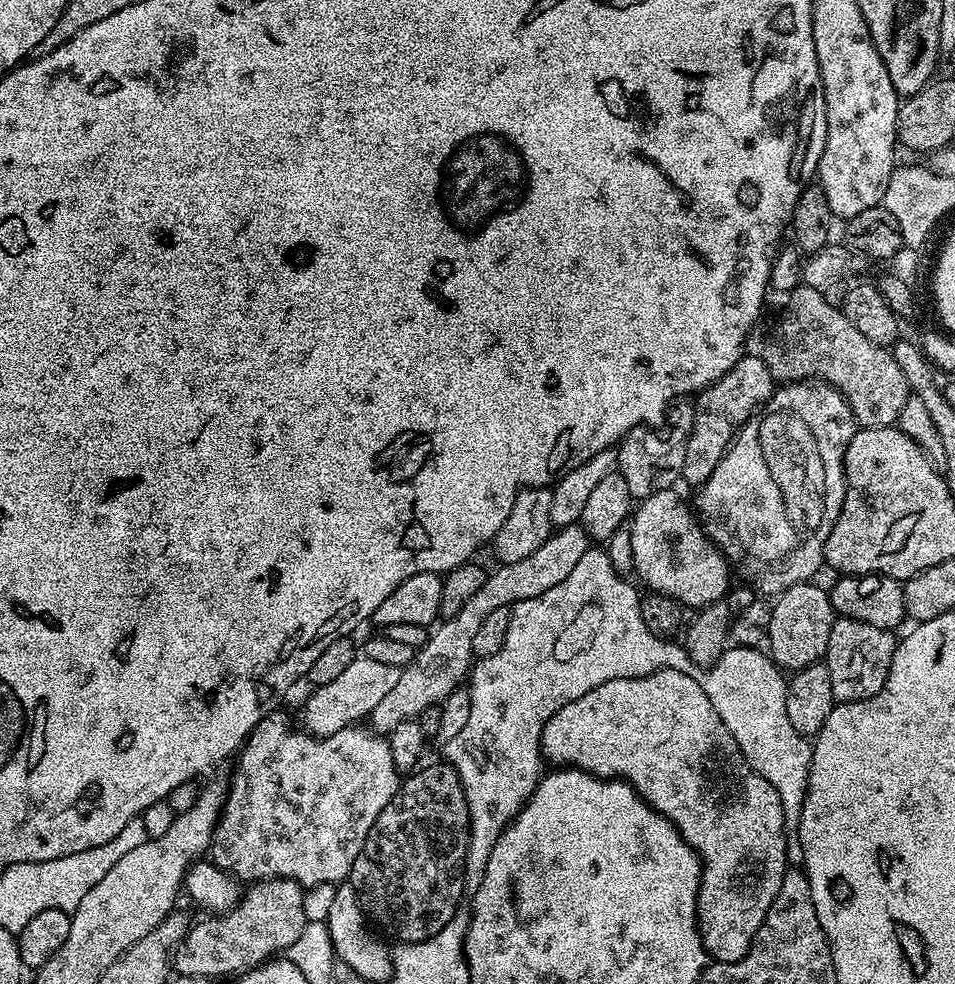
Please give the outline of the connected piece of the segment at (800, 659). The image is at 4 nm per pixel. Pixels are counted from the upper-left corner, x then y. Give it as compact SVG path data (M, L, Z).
M805 582L790 586L775 597L770 614L770 630L766 641L767 655L772 657L776 667L788 674L801 672L806 666L823 661L826 646L830 646L830 630L837 620L832 609L832 597L816 585Z

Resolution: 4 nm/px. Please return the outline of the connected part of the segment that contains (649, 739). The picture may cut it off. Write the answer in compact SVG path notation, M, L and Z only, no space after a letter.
M663 668L649 676L642 678L630 678L629 680L611 680L594 690L590 694L582 694L569 704L563 704L553 716L544 724L542 738L540 739L540 751L543 759L552 763L552 766L567 766L581 768L591 776L601 780L624 780L636 793L651 806L655 812L663 812L666 819L672 821L672 825L680 832L680 837L696 851L702 865L702 879L700 881L700 893L696 899L696 914L700 935L704 941L704 950L715 963L729 964L738 962L752 949L752 940L756 931L762 926L774 898L784 881L784 873L789 871L788 855L786 854L786 834L784 833L784 811L782 802L778 798L778 790L766 782L766 778L758 775L746 762L742 750L738 750L738 742L726 730L722 718L714 710L710 698L706 698L706 690L699 679L696 680L688 672L679 672L673 668Z

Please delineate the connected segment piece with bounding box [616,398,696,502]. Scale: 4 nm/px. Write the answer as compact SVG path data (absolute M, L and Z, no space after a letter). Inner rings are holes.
M681 398L665 411L659 426L641 426L624 435L616 448L616 467L622 478L626 478L633 501L639 502L658 490L672 488L675 480L681 479L695 413L696 404Z

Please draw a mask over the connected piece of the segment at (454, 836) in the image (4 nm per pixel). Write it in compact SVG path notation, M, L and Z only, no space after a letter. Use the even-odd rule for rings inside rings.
M447 762L422 768L413 771L401 783L395 798L384 807L382 814L378 814L358 858L354 858L350 877L365 917L377 929L385 928L396 942L406 944L428 940L445 928L458 915L456 907L466 889L464 863L468 861L469 811L460 779Z

